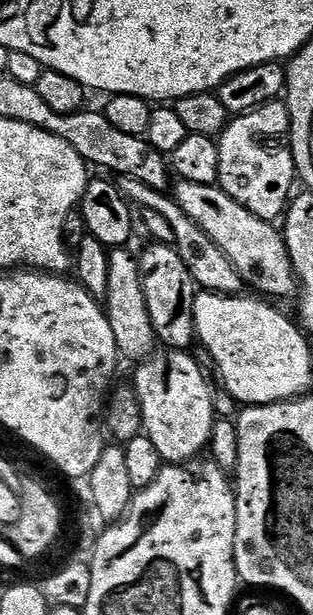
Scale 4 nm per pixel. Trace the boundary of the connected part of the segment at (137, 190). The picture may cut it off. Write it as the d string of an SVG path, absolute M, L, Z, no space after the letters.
M120 176L115 184L126 196L128 202L141 209L151 209L160 217L165 217L165 221L169 221L169 226L175 234L175 243L181 261L185 261L185 269L189 269L196 288L213 295L237 295L244 290L243 278L241 273L237 273L233 261L229 261L229 257L225 257L225 253L221 253L219 246L183 212L177 200L166 192L150 189L144 182L137 181L135 178Z

